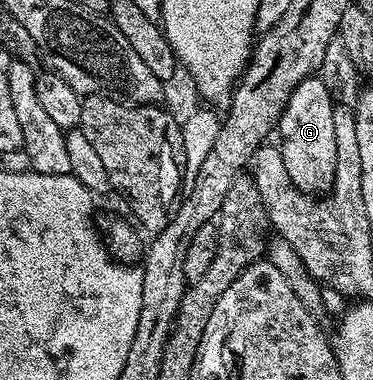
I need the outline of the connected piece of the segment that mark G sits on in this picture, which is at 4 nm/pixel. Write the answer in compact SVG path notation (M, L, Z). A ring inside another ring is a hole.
M318 77L305 79L296 85L276 128L276 135L282 138L280 150L291 183L311 197L318 197L321 191L329 192L334 186L334 174L338 168L335 106L335 96Z

